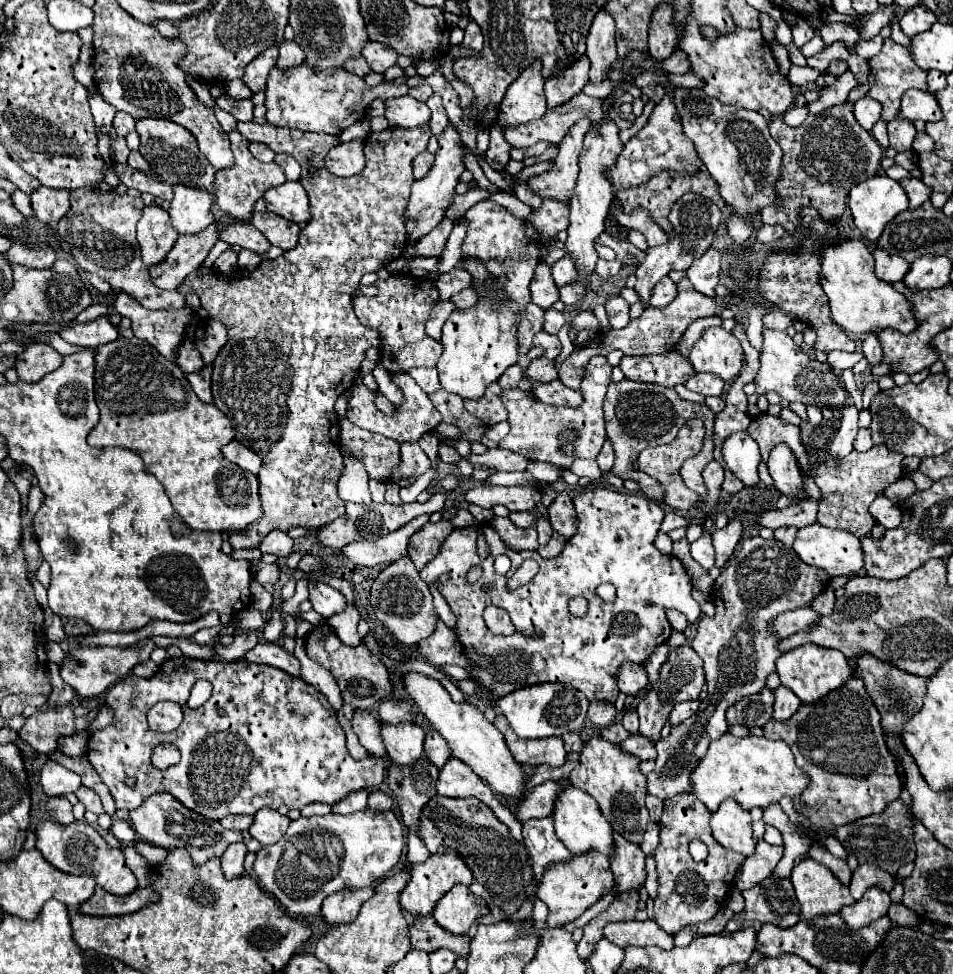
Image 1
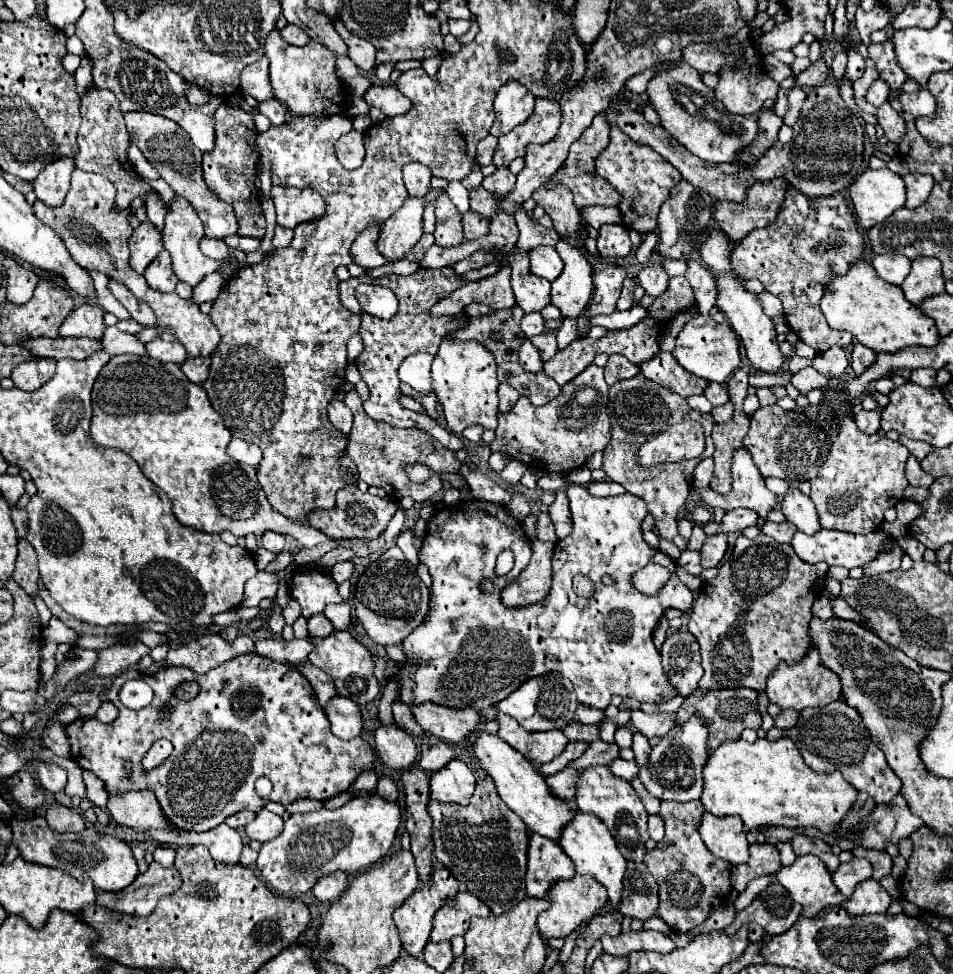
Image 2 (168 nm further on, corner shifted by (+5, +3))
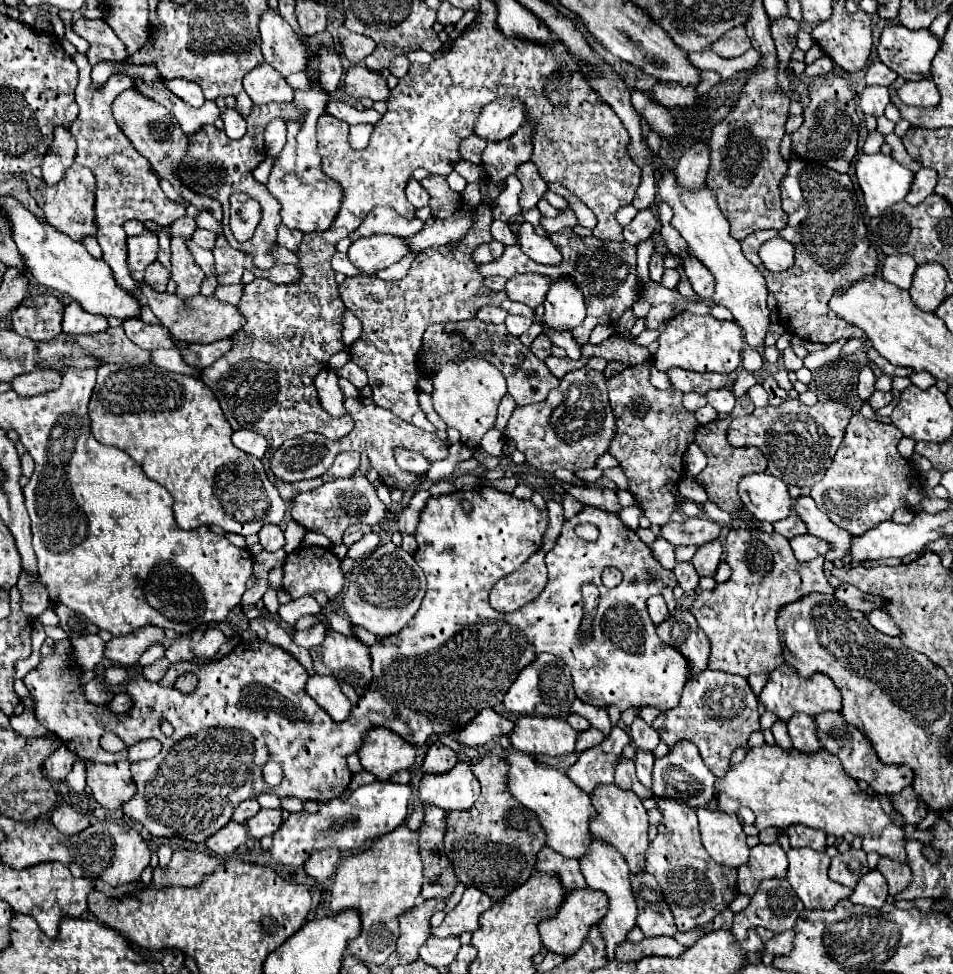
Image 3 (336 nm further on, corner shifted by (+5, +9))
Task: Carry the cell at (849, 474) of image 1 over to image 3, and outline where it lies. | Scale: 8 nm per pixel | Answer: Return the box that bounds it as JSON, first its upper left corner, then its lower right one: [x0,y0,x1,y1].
[811,413,923,537]

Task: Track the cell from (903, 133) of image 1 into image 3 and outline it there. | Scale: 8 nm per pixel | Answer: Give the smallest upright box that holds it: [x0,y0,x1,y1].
[859,85,889,115]

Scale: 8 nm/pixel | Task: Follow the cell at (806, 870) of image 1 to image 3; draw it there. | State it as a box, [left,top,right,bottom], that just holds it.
[787,847,853,909]

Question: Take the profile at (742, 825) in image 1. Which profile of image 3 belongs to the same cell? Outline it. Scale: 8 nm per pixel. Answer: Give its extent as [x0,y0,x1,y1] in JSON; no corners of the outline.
[697,809,749,867]

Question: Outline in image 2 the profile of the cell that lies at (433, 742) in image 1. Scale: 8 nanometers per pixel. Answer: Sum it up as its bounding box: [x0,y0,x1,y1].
[419,735,455,773]

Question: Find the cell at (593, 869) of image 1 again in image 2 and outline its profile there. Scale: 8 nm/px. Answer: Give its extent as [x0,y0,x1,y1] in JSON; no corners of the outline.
[537,873,607,939]

